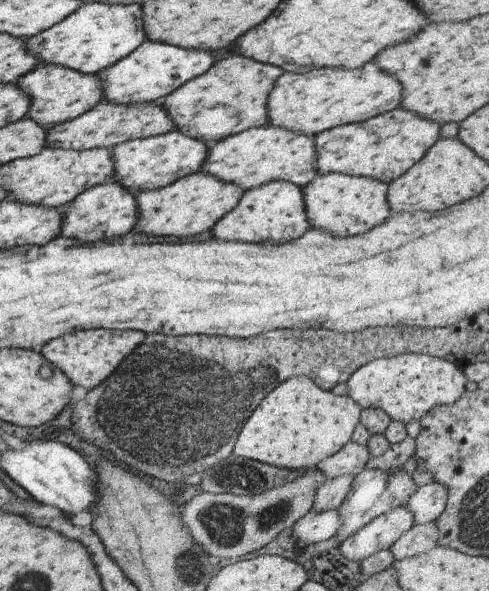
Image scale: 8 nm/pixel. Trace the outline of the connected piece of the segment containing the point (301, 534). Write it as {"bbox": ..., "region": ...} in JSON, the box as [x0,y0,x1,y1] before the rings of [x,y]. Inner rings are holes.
{"bbox":[291,510,341,545],"region":[[[336,510],[325,511],[325,512],[313,512],[307,511],[303,516],[300,516],[291,526],[291,536],[296,538],[298,545],[308,545],[318,543],[330,539],[336,533],[336,530],[340,527],[341,521]]]}

